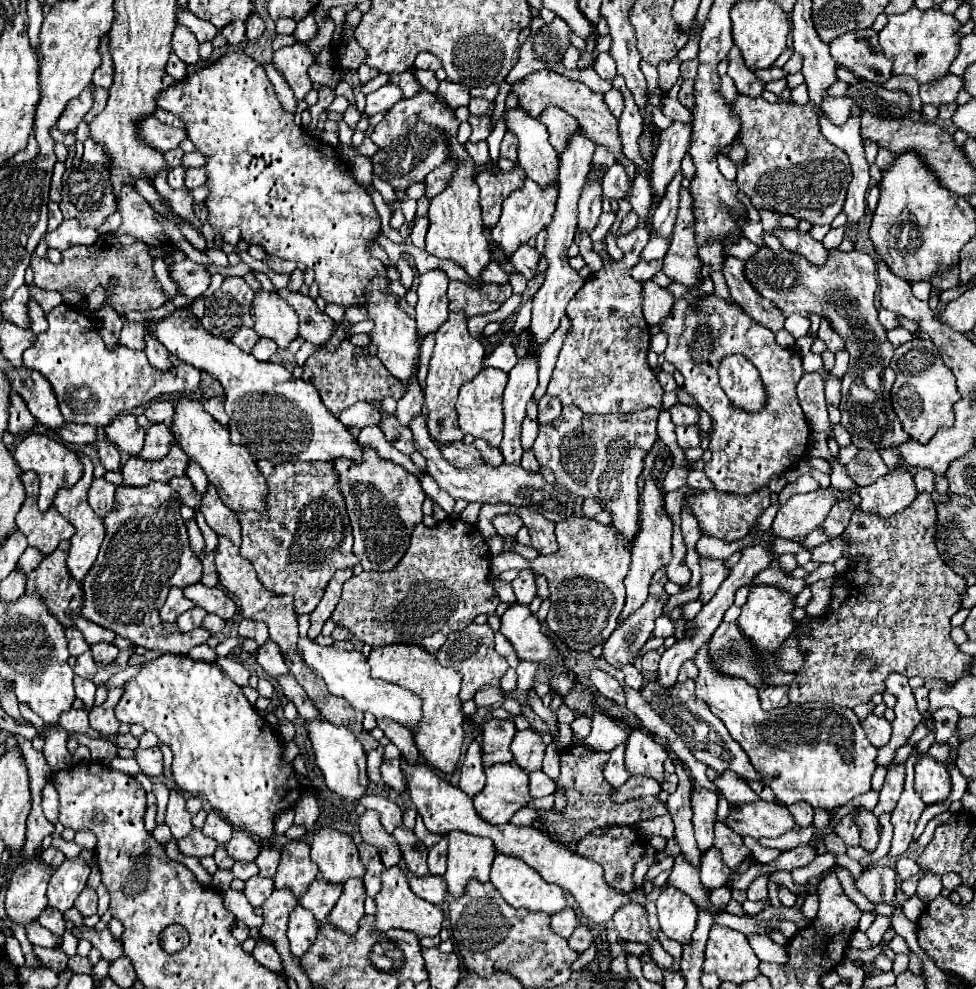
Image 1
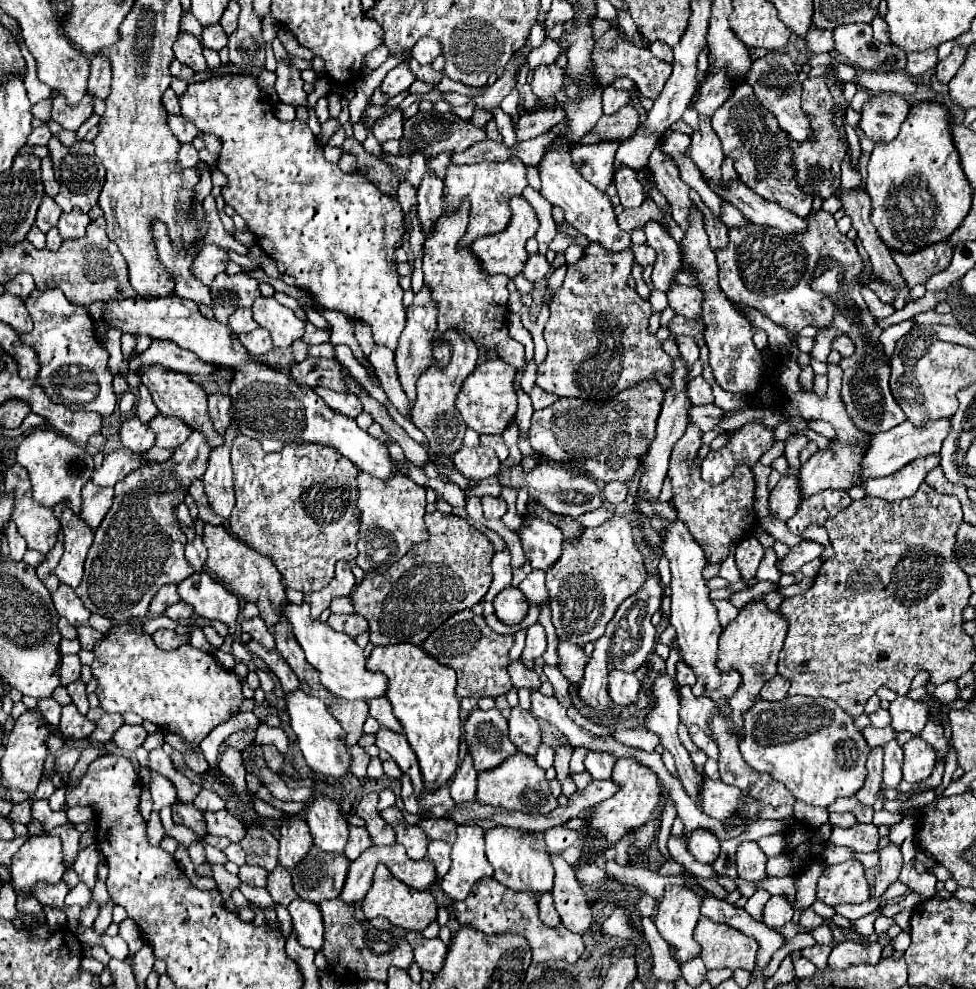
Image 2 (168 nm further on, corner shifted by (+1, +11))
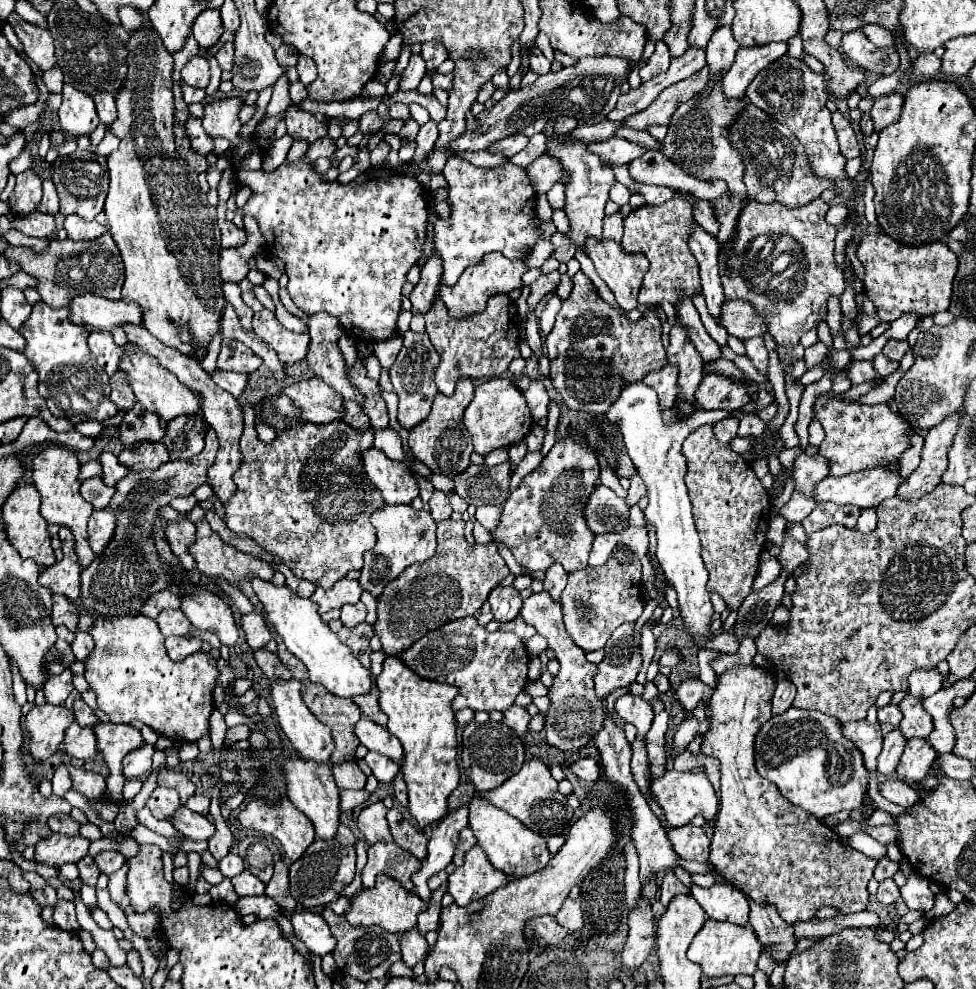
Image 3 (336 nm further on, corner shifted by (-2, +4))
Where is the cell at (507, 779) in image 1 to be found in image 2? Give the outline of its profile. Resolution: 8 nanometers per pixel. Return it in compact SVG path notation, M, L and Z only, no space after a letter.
M515 753L509 761L503 761L497 769L479 775L477 785L477 801L485 805L501 805L505 809L529 813L529 815L547 815L559 807L557 799L551 795L549 783L545 779L545 771L537 767L535 759L523 753Z

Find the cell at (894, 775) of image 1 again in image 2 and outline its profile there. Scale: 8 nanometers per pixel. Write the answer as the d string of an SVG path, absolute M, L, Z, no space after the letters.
M897 739L883 745L883 783L889 789L895 789L901 781L901 757L903 749Z

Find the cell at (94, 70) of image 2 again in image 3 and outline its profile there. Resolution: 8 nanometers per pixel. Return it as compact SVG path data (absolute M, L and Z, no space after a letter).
M100 92L94 96L96 102L96 110L100 116L100 122L104 122L106 126L110 126L116 118L116 106L114 106L114 96L110 92Z

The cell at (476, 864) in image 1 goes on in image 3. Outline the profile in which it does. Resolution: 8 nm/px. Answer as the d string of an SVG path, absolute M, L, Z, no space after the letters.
M474 844L464 856L464 864L456 868L454 874L448 878L448 892L458 906L468 906L470 902L480 900L506 884L508 878L492 868L482 848Z

